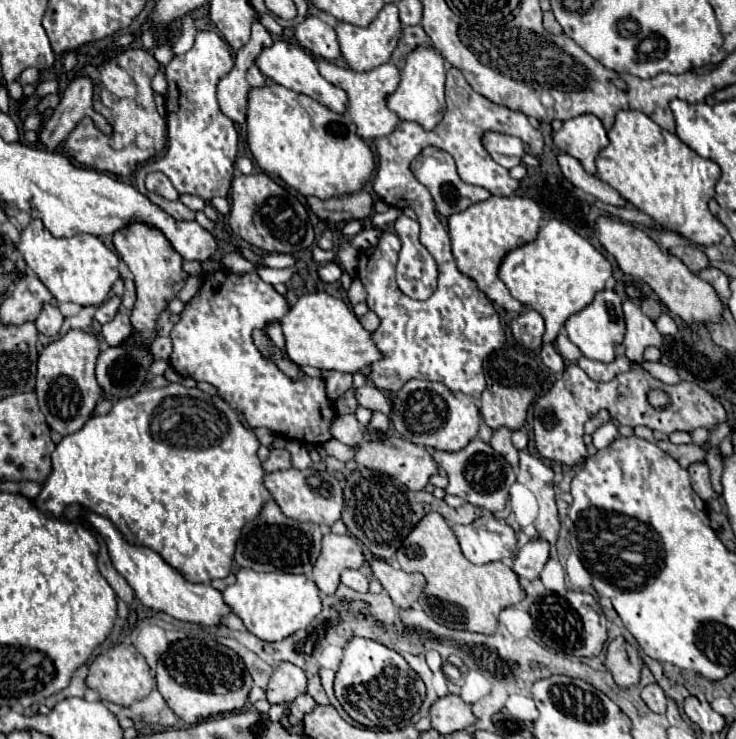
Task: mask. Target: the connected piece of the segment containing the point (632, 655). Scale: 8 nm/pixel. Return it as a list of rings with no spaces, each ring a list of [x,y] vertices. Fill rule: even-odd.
[[[617,636],[609,642],[605,666],[611,672],[615,684],[619,684],[621,688],[631,688],[639,684],[643,662],[639,660],[637,652],[625,642],[623,636]]]

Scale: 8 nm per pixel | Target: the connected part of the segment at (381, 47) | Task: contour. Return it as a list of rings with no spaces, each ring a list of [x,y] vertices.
[[[385,4],[383,10],[377,14],[377,18],[367,28],[359,28],[359,26],[353,26],[353,24],[347,24],[347,22],[337,22],[335,32],[337,32],[341,56],[345,58],[347,66],[355,72],[373,70],[373,68],[391,60],[391,52],[395,50],[395,46],[401,38],[401,22],[399,22],[397,6]]]

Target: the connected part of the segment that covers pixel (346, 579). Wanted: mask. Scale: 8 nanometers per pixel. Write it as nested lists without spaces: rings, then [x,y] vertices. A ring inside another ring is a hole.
[[[345,570],[341,574],[341,582],[357,592],[367,592],[369,590],[369,578],[365,576],[363,570]]]

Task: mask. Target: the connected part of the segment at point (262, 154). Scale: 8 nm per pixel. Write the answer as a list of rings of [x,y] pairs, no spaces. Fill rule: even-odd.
[[[269,82],[263,88],[253,88],[249,92],[247,108],[247,142],[253,152],[255,162],[269,174],[279,176],[291,188],[303,196],[315,196],[327,200],[331,196],[345,196],[359,192],[375,170],[375,158],[369,144],[357,134],[357,126],[349,114],[337,114],[319,104],[317,100],[293,92],[281,84]]]

